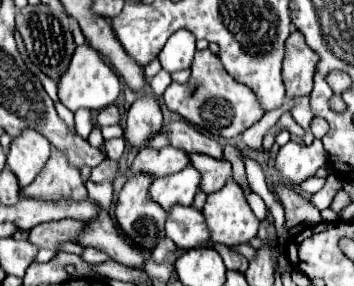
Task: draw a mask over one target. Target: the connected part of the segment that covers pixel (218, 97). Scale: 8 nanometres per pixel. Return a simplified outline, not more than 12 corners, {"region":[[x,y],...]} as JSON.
{"region":[[198,50],[164,104],[186,122],[234,138],[264,112],[220,58]]}

